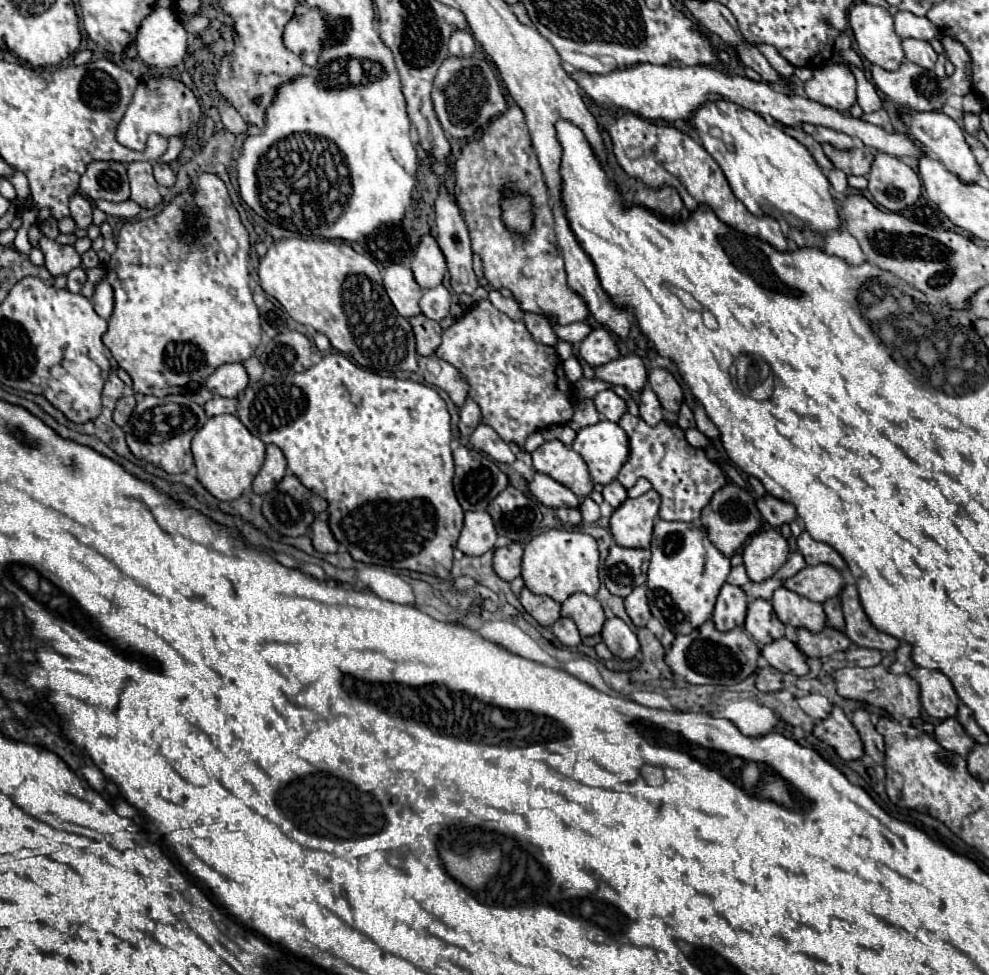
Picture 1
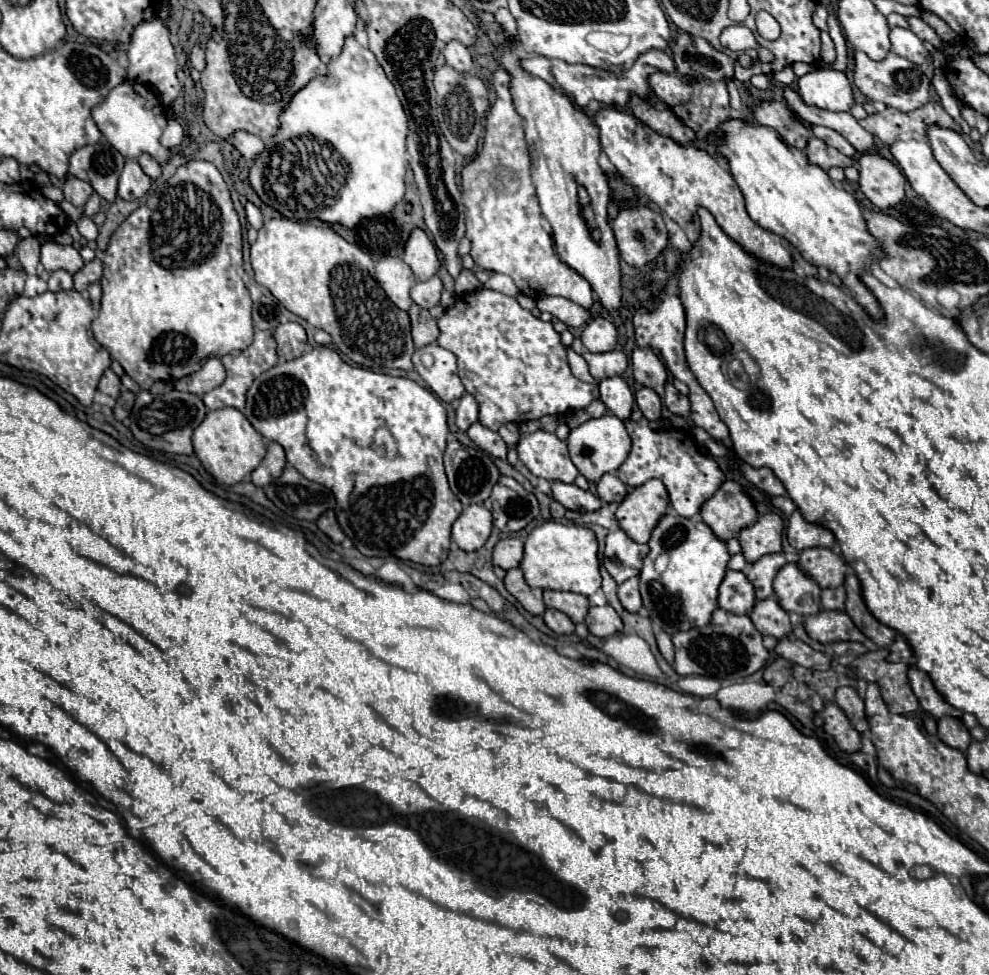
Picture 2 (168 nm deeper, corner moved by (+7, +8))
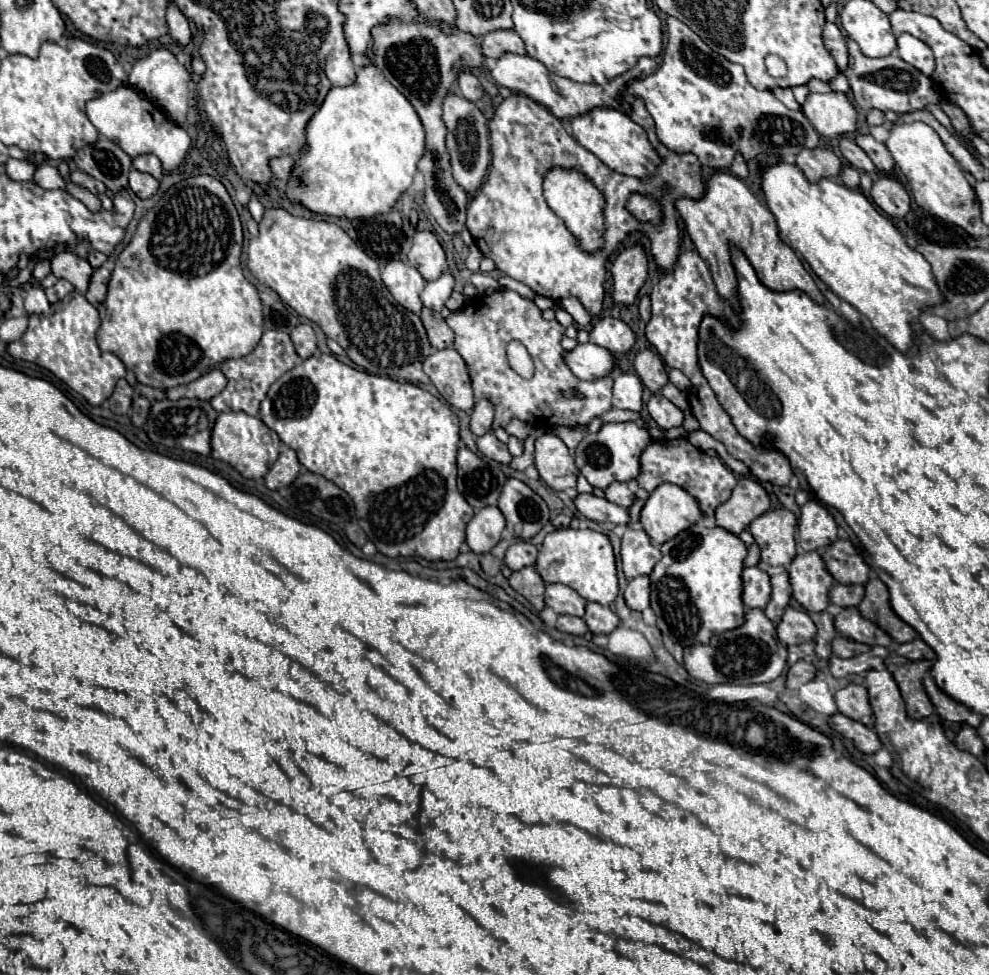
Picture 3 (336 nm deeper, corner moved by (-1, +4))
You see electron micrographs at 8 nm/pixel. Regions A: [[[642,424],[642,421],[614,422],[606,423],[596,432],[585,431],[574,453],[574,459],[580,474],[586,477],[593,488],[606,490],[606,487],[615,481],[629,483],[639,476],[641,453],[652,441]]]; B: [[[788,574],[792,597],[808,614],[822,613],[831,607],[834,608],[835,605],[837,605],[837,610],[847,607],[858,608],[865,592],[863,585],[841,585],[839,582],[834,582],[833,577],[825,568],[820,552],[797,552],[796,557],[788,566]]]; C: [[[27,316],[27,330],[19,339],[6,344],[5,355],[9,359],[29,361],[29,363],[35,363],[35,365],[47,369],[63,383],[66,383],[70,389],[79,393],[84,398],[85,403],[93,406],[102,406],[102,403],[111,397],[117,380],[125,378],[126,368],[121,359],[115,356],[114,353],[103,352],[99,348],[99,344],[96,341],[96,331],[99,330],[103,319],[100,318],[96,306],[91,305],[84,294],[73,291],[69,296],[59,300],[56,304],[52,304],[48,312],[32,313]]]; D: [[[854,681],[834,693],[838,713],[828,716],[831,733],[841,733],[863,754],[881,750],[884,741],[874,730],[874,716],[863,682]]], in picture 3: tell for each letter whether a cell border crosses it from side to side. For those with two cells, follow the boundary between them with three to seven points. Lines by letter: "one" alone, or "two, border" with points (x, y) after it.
A: one
B: two, border (833, 581), (828, 590), (828, 599), (831, 606)
C: one
D: two, border (838, 712), (842, 712), (846, 716), (873, 728)

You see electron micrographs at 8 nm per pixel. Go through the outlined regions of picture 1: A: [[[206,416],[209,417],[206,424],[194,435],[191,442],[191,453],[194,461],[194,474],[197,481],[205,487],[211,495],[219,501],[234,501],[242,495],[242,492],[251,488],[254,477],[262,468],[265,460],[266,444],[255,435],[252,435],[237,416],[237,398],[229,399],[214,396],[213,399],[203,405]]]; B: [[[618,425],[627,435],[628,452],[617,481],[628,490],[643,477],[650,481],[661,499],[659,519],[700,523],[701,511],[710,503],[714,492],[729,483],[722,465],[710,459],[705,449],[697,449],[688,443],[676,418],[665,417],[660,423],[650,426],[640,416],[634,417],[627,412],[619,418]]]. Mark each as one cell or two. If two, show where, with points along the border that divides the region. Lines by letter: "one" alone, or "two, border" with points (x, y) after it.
A: two, border (236, 414), (224, 413), (209, 417)
B: one

